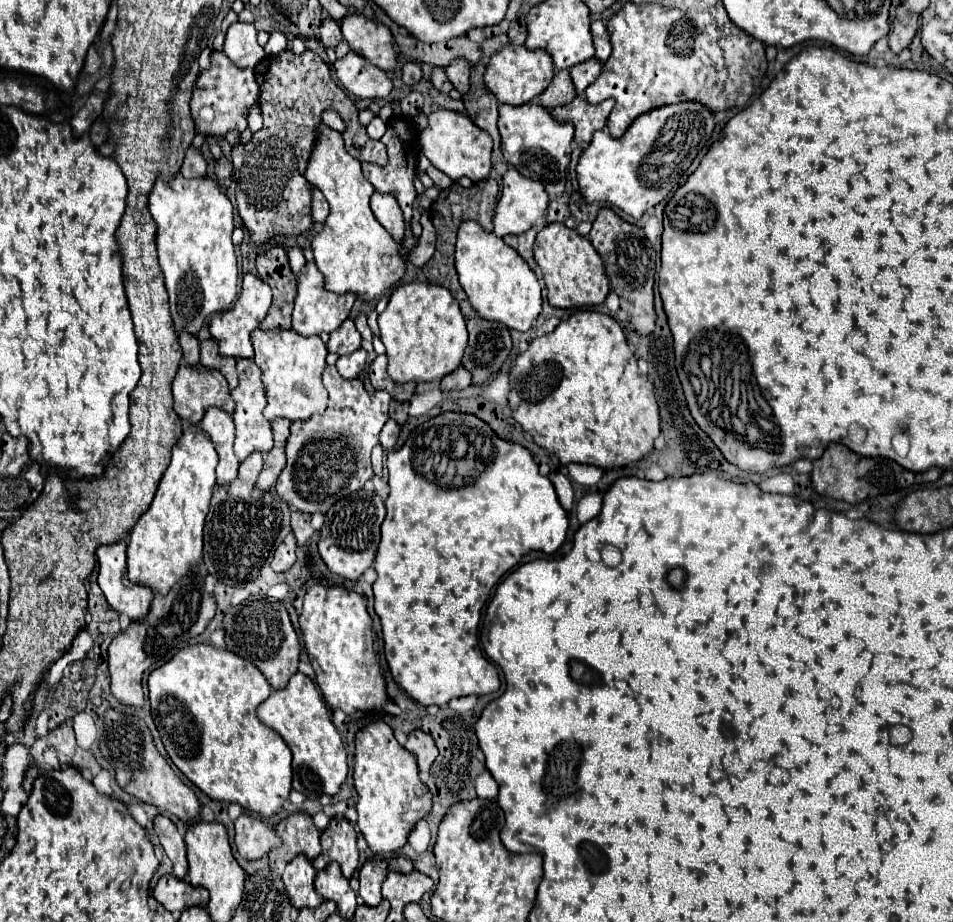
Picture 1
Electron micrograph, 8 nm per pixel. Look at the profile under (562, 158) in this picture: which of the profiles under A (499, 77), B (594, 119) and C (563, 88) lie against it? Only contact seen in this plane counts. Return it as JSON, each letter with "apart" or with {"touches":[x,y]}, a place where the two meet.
{"A":{"touches":[517,104]},"B":{"touches":[563,123]},"C":{"touches":[541,105]}}

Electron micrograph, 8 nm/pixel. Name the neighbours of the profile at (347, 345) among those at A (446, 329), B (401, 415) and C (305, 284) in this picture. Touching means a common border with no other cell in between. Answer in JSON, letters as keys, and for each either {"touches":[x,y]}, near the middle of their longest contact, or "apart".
{"A":"apart","B":"apart","C":{"touches":[338,326]}}

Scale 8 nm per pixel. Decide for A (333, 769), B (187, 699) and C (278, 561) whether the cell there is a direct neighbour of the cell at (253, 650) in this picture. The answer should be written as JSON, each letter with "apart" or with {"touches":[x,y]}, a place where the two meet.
{"A":{"touches":[286,684]},"B":{"touches":[251,664]},"C":"apart"}

